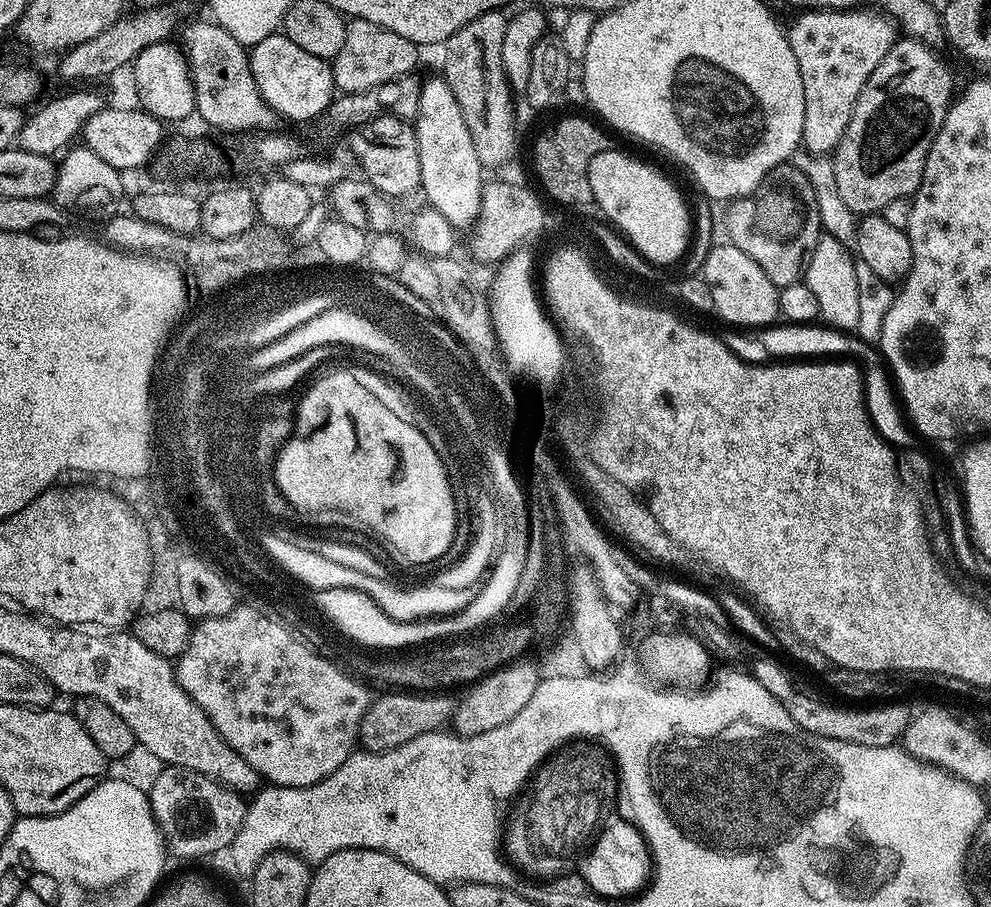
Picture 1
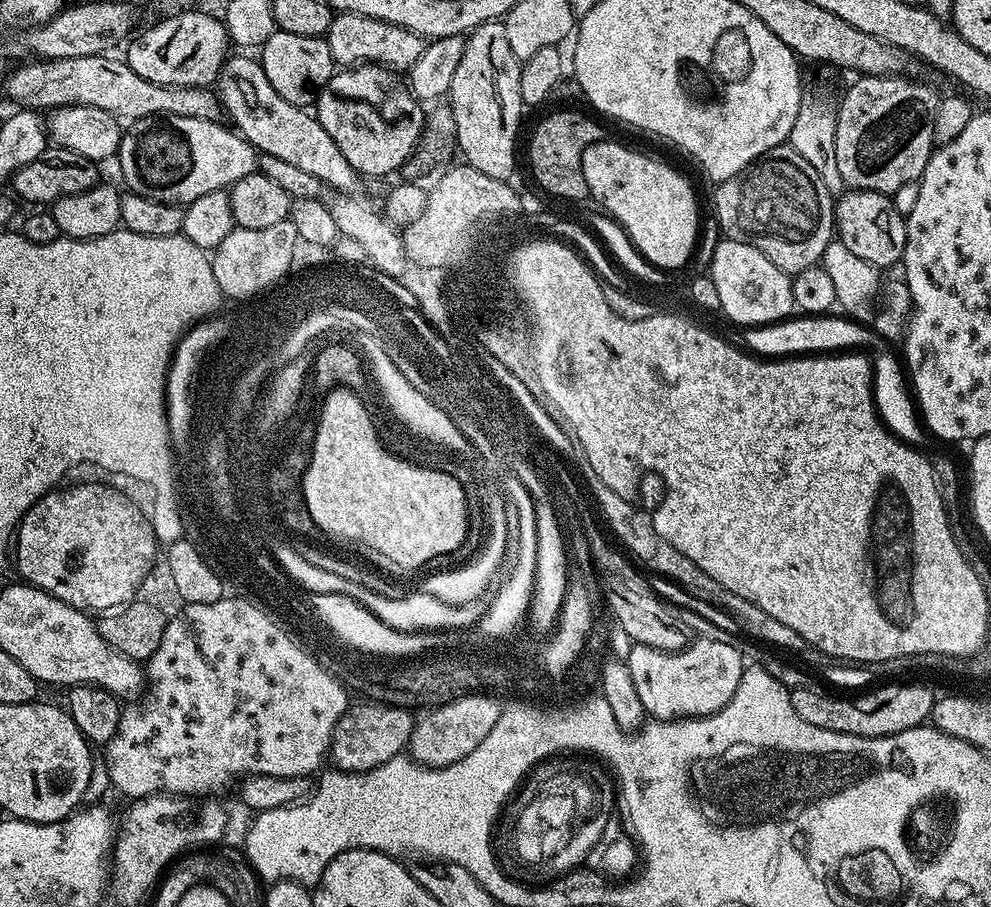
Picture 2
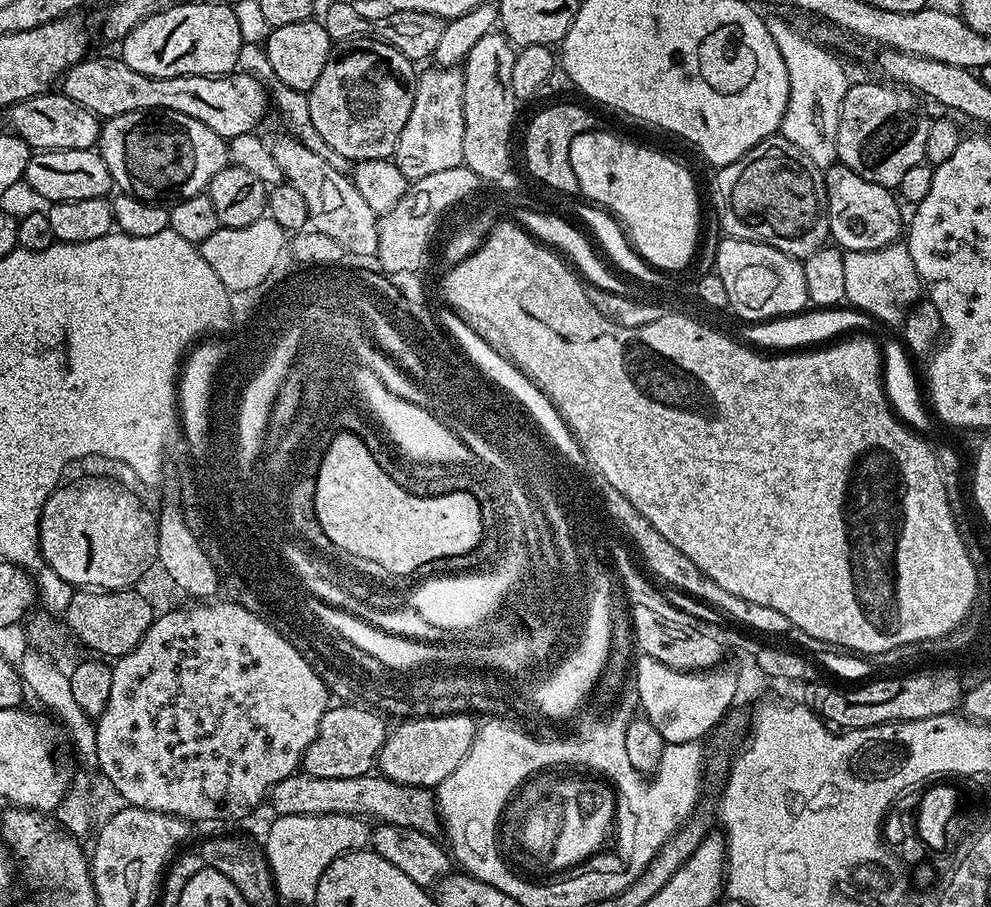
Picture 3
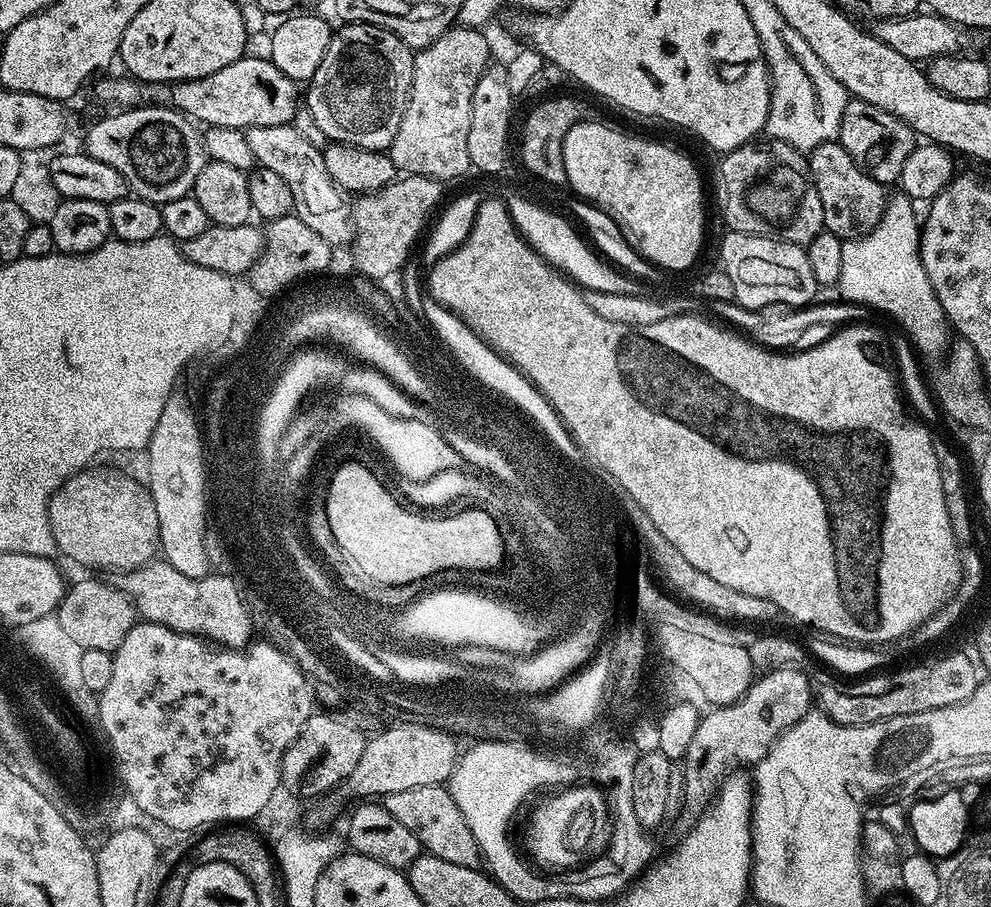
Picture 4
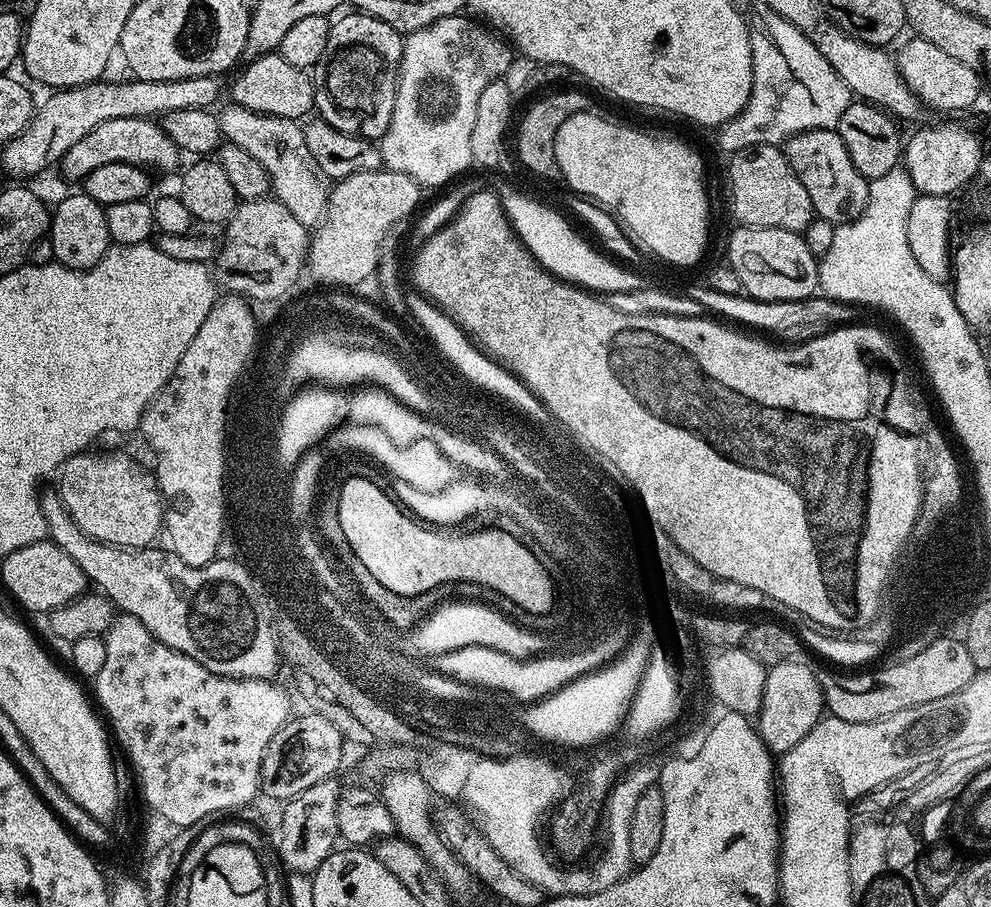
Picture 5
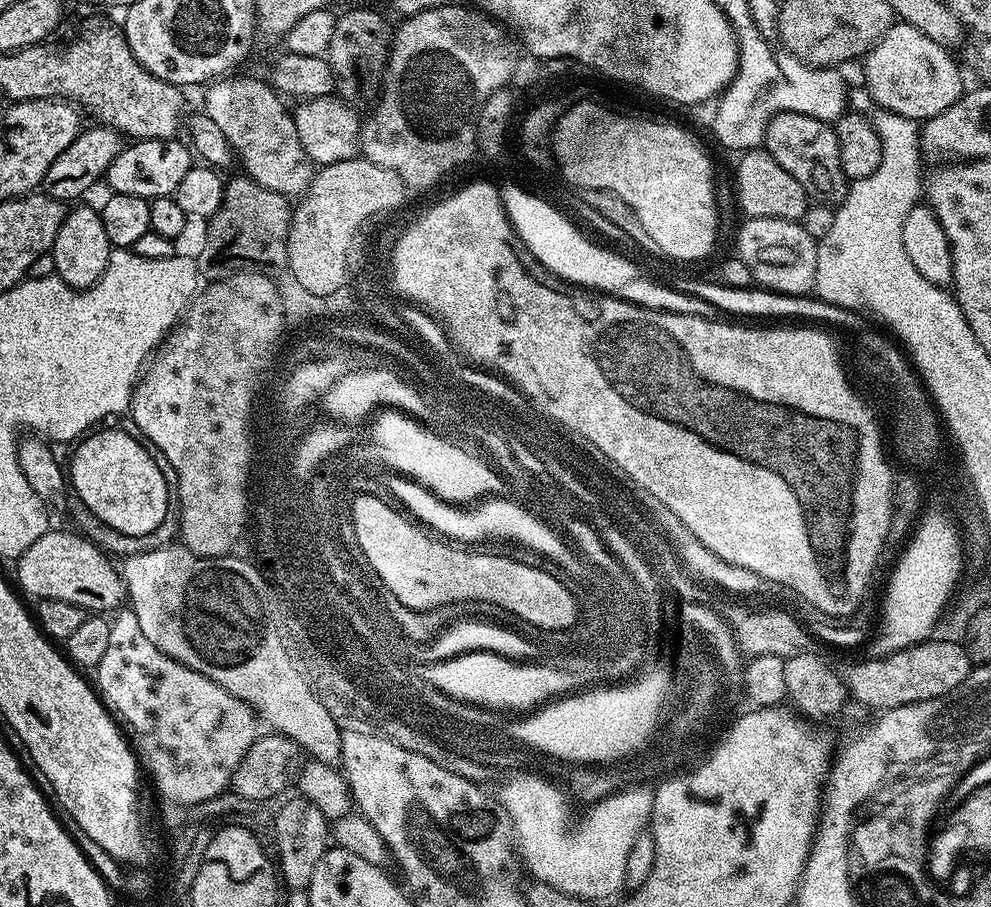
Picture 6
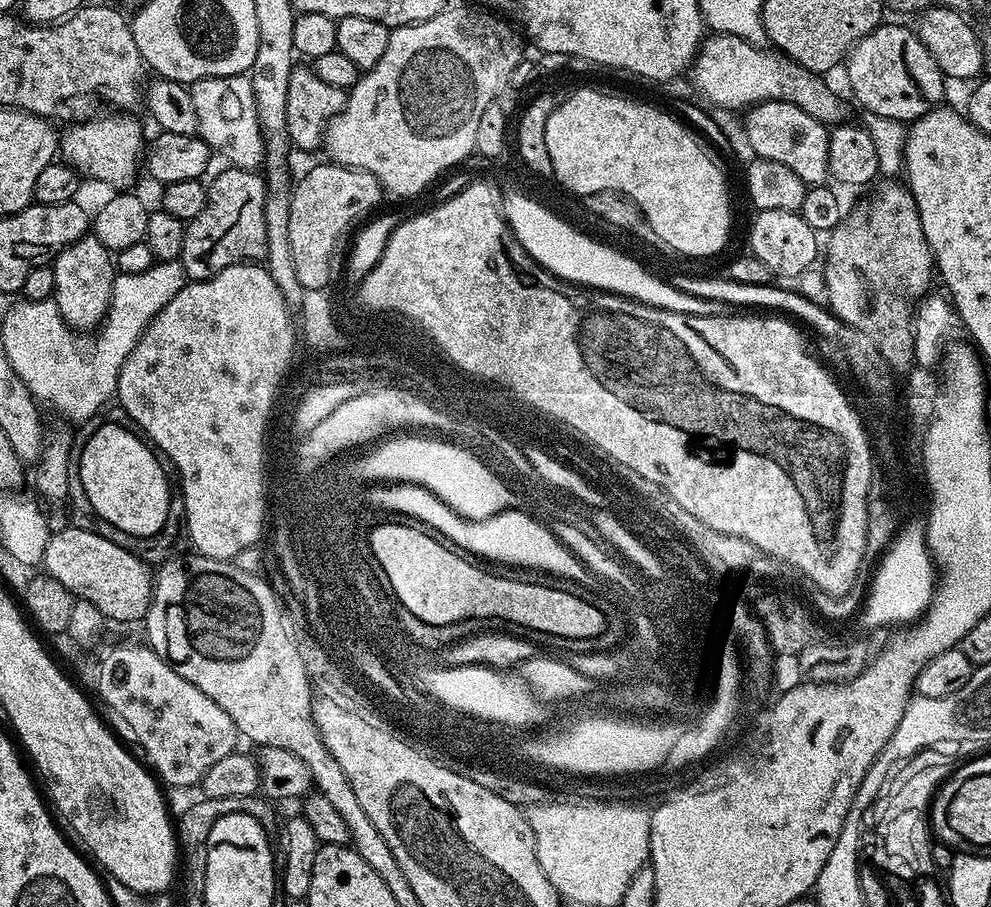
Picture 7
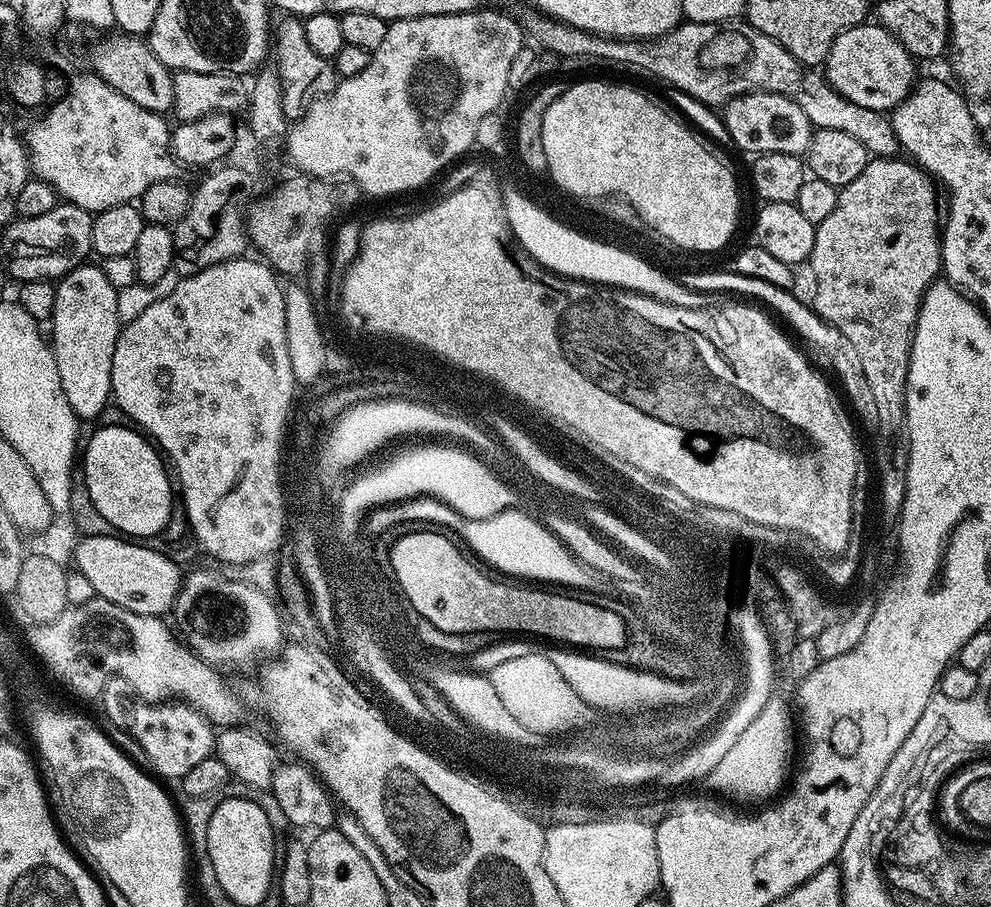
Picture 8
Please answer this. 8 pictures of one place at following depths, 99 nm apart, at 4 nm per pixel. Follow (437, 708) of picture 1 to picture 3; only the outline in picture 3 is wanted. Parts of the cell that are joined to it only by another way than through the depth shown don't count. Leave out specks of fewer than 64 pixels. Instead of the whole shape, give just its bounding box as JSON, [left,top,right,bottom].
[302,705,390,778]

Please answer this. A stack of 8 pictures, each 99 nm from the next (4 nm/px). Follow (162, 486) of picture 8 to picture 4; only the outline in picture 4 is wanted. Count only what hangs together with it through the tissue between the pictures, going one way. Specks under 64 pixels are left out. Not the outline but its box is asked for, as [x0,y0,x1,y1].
[48,466,160,574]

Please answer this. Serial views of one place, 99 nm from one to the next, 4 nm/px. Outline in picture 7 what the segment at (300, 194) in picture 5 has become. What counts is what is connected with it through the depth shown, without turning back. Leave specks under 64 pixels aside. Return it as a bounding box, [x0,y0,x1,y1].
[190,75,264,170]

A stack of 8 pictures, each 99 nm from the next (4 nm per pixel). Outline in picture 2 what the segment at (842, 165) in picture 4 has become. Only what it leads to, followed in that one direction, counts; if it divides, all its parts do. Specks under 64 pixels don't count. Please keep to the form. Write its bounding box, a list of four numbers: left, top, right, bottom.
[834,188,906,270]

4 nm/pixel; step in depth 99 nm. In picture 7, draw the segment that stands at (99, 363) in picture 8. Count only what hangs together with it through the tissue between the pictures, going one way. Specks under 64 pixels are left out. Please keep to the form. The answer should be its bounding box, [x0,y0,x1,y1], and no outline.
[50,234,118,334]

